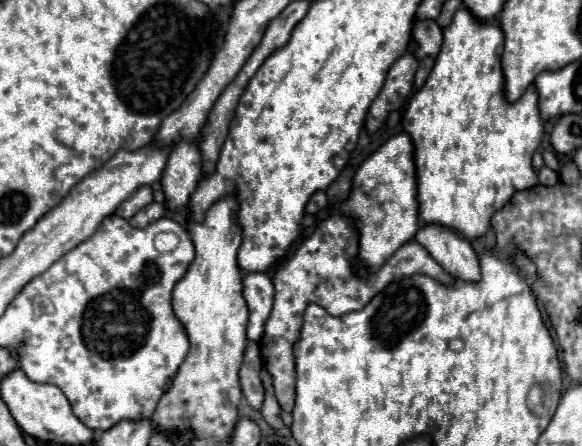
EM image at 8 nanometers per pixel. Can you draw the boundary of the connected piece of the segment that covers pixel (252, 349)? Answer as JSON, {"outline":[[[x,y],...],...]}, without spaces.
{"outline":[[[249,342],[247,350],[245,350],[243,366],[239,370],[239,380],[241,380],[243,398],[255,410],[261,408],[263,396],[265,396],[265,388],[261,382],[261,368],[263,368],[263,364],[261,364],[261,356],[259,356],[259,344]]]}

